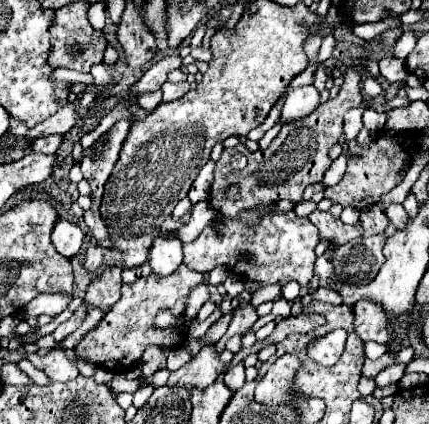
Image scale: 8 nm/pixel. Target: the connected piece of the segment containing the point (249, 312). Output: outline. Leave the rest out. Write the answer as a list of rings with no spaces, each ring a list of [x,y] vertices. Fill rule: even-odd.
[[[235,307],[231,311],[233,319],[227,327],[226,333],[216,343],[217,351],[222,351],[226,347],[226,343],[233,335],[243,335],[245,329],[249,329],[249,325],[253,325],[257,321],[257,313],[255,313],[255,307]]]

